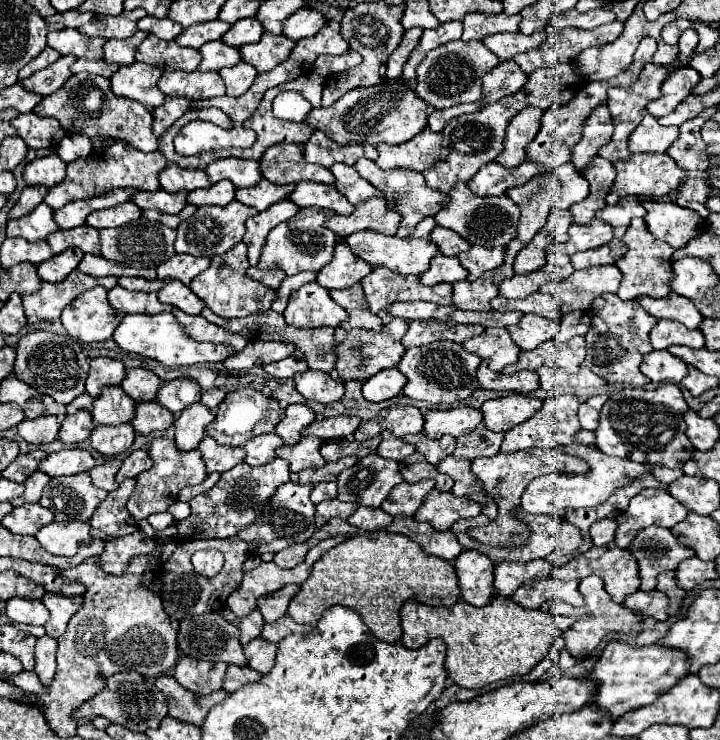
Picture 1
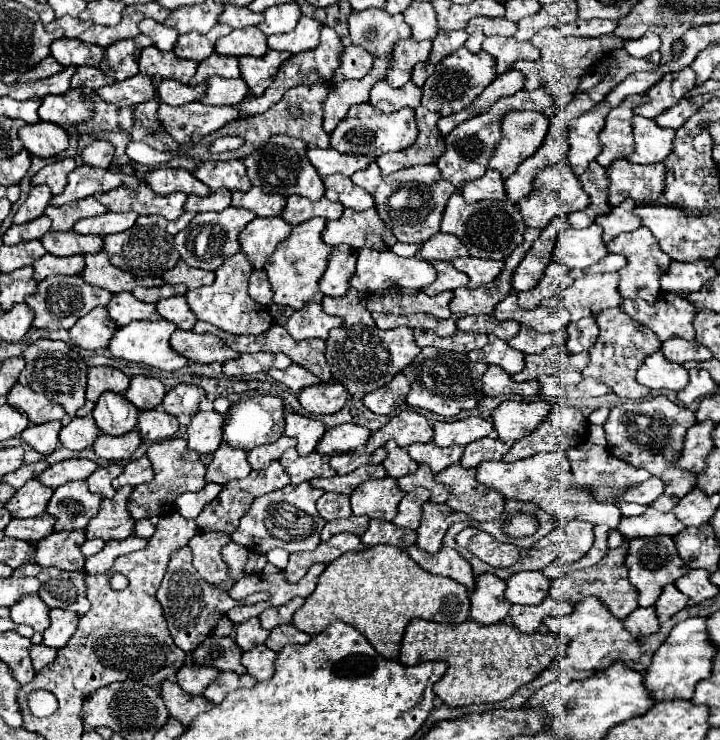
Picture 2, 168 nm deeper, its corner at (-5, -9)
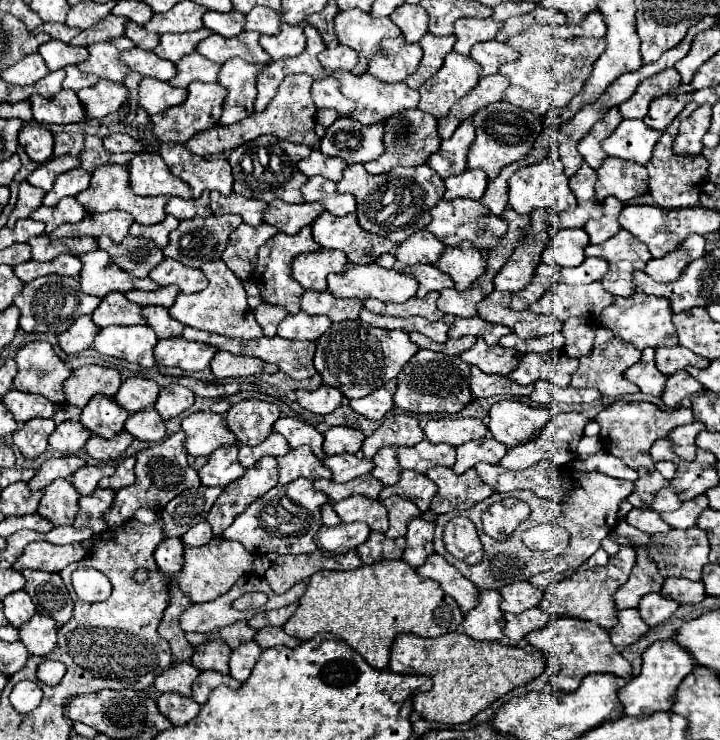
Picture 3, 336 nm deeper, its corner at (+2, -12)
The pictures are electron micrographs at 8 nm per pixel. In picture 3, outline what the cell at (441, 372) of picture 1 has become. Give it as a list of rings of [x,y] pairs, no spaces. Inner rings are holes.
[[[420,350],[398,374],[398,390],[394,394],[394,404],[402,410],[414,412],[414,414],[456,414],[460,412],[470,400],[470,366],[462,362],[458,356],[446,356],[432,350]],[[424,400],[424,410],[422,410]]]

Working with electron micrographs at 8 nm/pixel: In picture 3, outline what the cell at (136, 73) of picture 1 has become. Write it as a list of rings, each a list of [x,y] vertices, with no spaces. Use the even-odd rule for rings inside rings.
[[[100,80],[98,84],[80,90],[76,96],[86,108],[86,118],[104,118],[120,108],[128,90],[120,82]]]

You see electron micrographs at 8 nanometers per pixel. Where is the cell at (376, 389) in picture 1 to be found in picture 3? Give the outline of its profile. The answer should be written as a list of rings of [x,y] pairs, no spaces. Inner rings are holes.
[[[388,380],[386,384],[382,384],[382,388],[370,392],[368,396],[360,400],[350,400],[350,408],[370,420],[380,420],[394,406],[392,402],[394,392],[396,392],[396,380]]]

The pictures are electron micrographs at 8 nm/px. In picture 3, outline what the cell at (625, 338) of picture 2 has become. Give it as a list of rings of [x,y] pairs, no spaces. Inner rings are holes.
[[[598,328],[594,350],[592,350],[592,354],[580,358],[580,366],[574,372],[570,386],[574,386],[574,388],[596,388],[602,392],[602,396],[620,396],[620,394],[638,392],[638,386],[634,386],[632,382],[628,382],[624,378],[624,370],[630,368],[632,364],[636,364],[638,360],[640,360],[640,352],[636,348],[618,340],[618,336],[614,336],[610,330]]]

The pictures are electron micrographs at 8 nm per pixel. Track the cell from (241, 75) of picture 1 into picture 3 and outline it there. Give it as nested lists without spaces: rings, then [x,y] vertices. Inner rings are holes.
[[[190,82],[188,98],[184,104],[172,106],[172,108],[164,110],[162,114],[150,116],[154,138],[160,144],[186,144],[196,132],[208,130],[210,126],[218,124],[224,96],[226,96],[226,92],[220,88],[218,82]]]

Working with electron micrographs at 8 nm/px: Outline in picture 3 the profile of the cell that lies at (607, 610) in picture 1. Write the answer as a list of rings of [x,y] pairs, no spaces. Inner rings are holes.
[[[574,618],[550,620],[550,624],[544,630],[526,634],[526,642],[540,652],[548,652],[556,656],[560,664],[560,672],[566,676],[584,678],[588,674],[612,674],[618,678],[628,678],[632,674],[630,662],[610,642],[608,630],[602,630],[588,620],[574,620]]]

